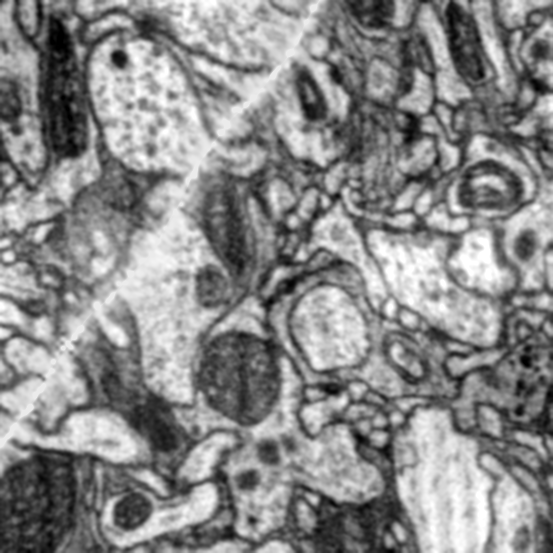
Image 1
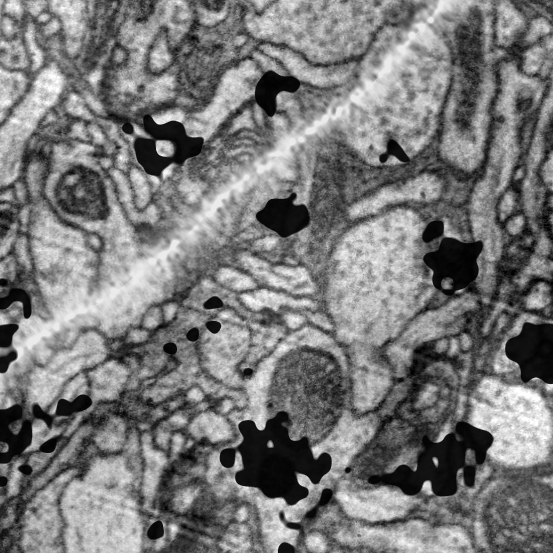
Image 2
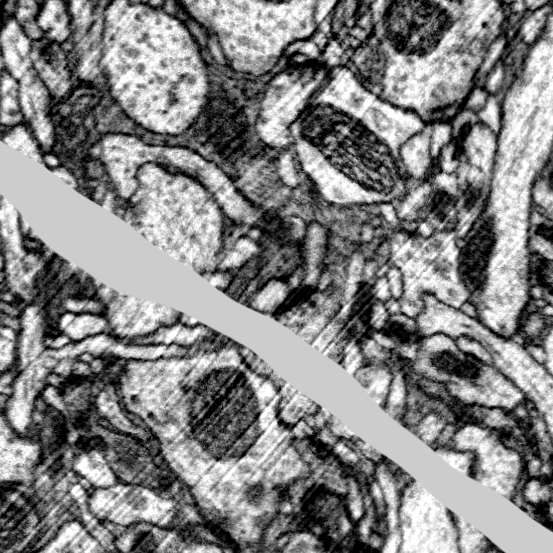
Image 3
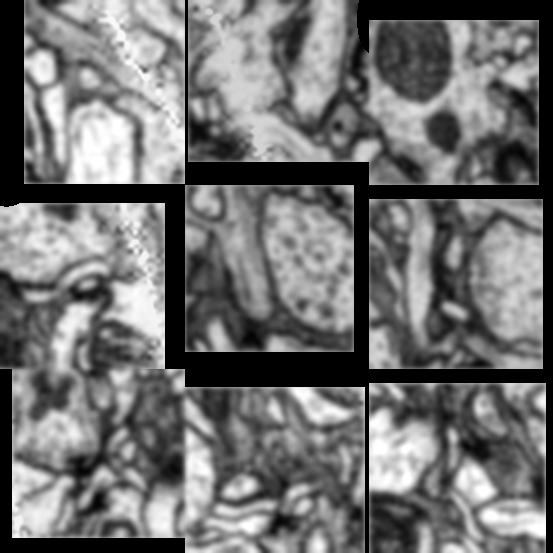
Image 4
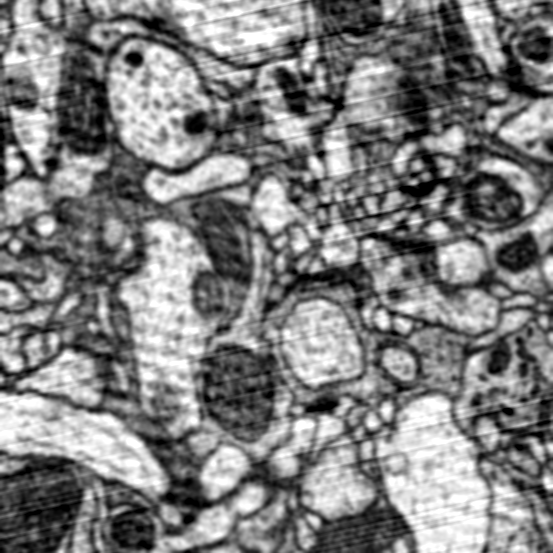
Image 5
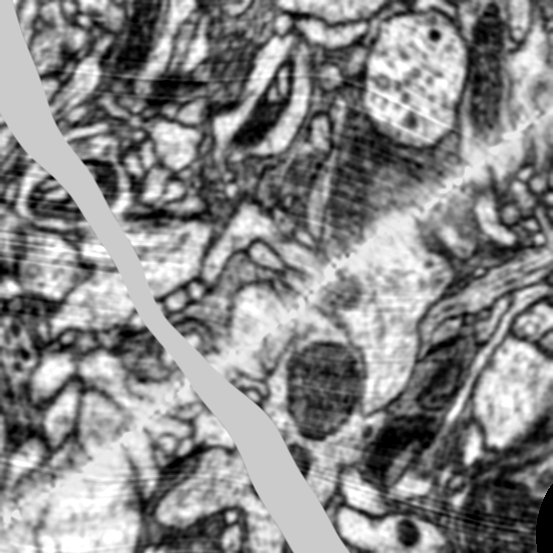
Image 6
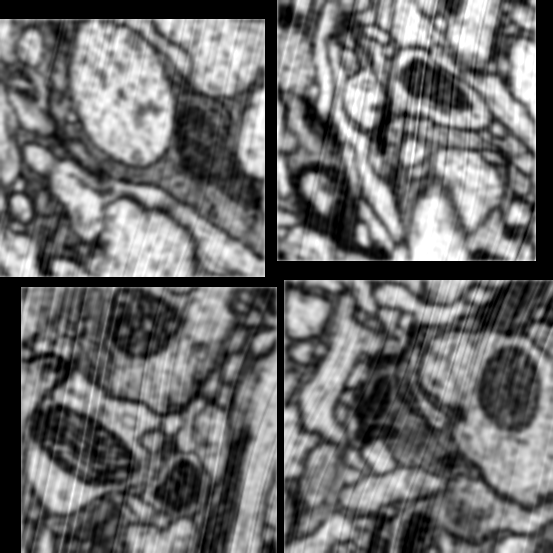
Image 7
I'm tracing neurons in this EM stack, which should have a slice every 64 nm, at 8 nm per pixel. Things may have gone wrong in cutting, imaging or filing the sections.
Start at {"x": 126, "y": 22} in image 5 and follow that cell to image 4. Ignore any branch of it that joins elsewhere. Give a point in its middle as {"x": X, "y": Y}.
{"x": 308, "y": 192}

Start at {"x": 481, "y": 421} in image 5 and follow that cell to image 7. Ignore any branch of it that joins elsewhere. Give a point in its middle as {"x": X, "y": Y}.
{"x": 442, "y": 58}

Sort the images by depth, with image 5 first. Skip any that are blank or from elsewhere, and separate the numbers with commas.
5, 1, 6, 2, 4, 3, 7

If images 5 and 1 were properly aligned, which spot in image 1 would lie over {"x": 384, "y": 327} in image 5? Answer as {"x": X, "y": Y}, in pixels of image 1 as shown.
{"x": 394, "y": 321}

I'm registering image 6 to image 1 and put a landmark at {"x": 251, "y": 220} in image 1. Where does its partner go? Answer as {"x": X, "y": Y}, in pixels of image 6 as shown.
{"x": 324, "y": 207}

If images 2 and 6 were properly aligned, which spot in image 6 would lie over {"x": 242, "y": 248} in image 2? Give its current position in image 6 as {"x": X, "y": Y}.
{"x": 271, "y": 222}

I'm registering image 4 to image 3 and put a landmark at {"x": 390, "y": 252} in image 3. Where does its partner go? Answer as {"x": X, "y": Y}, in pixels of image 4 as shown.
{"x": 206, "y": 65}

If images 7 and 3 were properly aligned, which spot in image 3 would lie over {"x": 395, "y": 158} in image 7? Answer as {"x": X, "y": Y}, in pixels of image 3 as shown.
{"x": 389, "y": 469}

